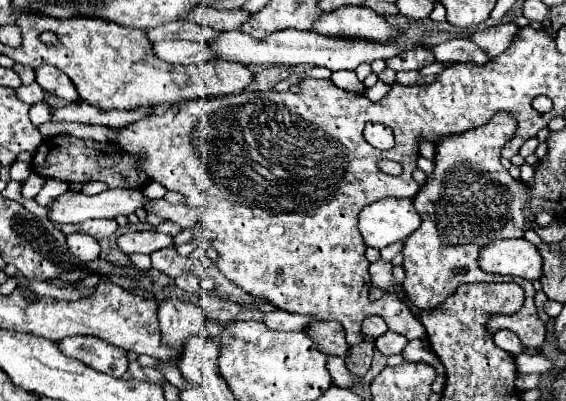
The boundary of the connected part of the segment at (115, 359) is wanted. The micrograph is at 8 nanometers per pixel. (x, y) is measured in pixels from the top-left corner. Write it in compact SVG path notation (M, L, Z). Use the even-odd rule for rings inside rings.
M65 337L59 343L65 355L79 359L81 363L107 373L111 377L123 377L127 371L127 351L95 337Z

